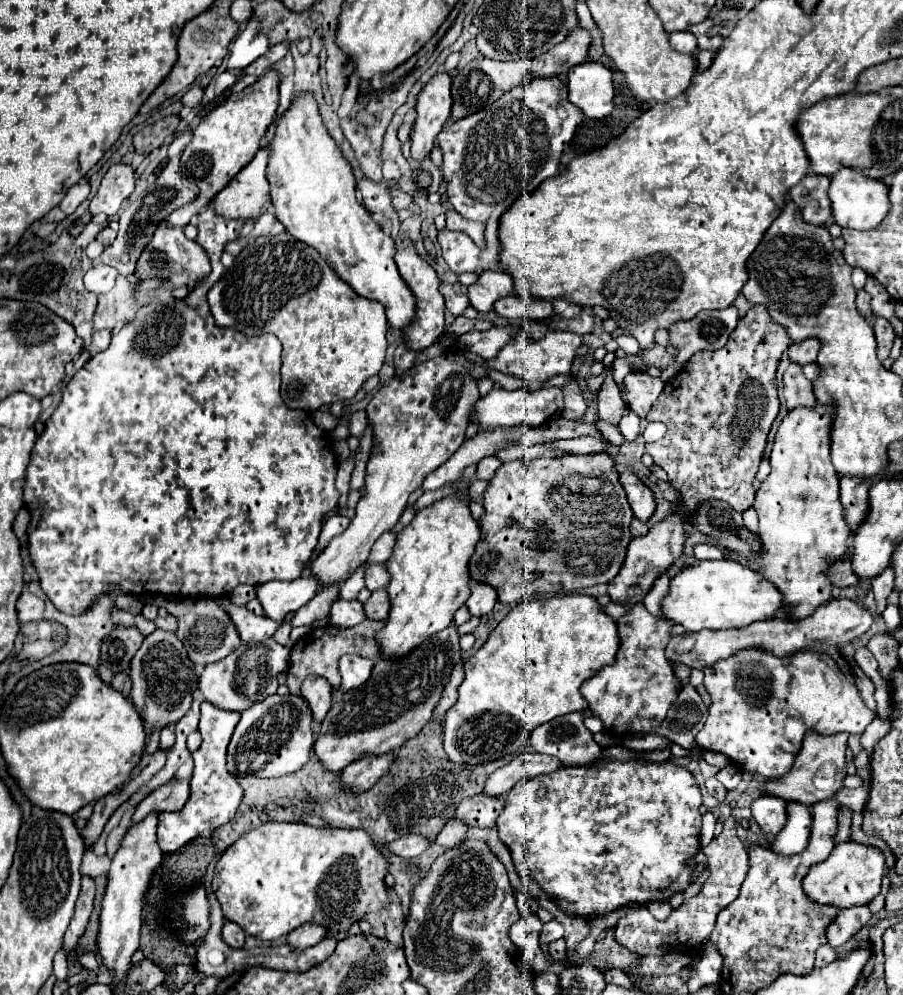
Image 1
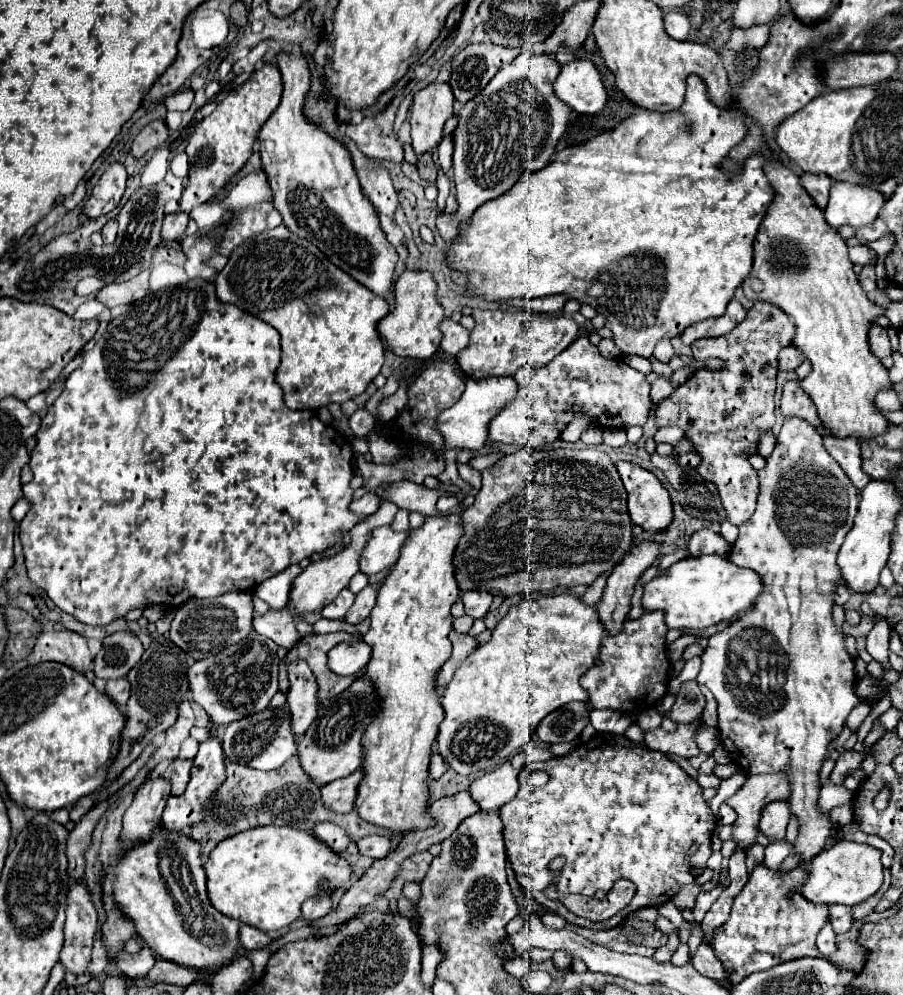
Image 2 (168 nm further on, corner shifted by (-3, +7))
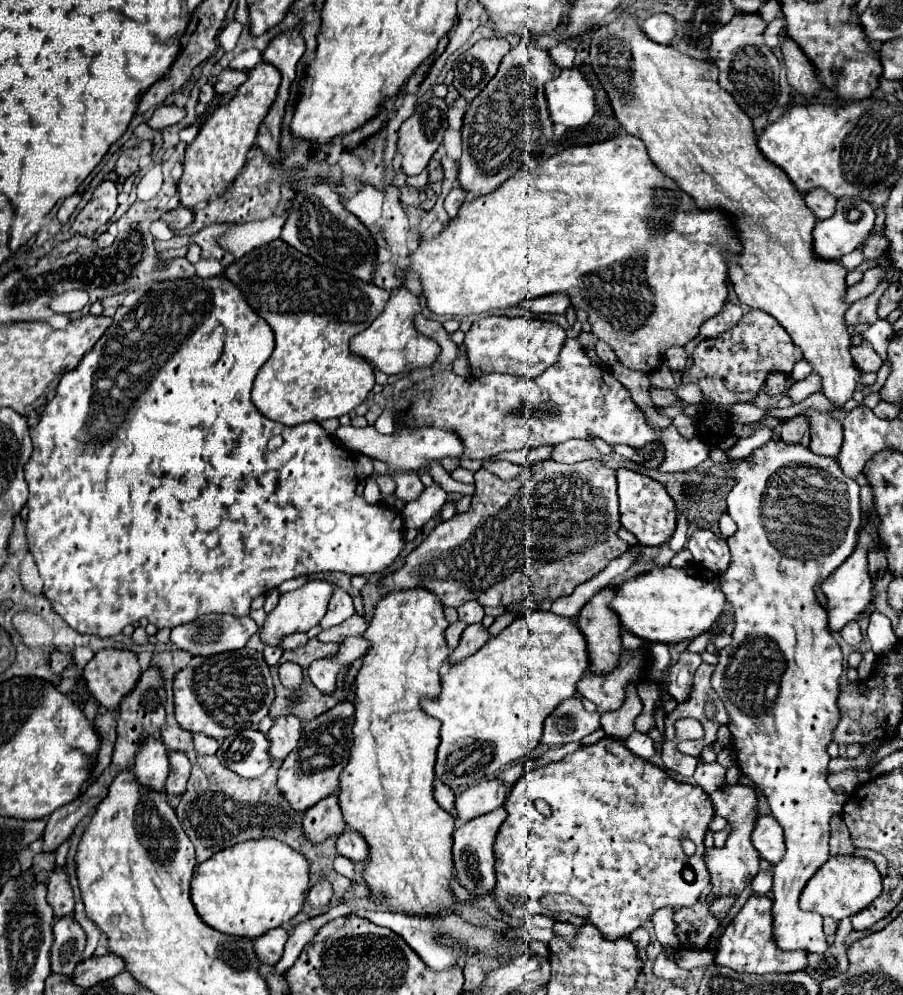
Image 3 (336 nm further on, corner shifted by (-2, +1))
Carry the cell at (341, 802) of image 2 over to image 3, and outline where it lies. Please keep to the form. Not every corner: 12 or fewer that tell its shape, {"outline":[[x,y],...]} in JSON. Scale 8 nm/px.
{"outline":[[336,795],[304,813],[302,833],[314,845],[340,835]]}

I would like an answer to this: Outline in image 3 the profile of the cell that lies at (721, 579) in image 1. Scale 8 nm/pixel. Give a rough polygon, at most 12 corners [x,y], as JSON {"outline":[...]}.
{"outline":[[654,567],[616,587],[624,631],[674,645],[726,603],[704,567]]}

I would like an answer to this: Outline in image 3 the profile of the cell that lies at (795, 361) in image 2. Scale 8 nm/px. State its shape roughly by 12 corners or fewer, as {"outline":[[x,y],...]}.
{"outline":[[770,373],[766,379],[766,395],[784,393],[784,373]]}

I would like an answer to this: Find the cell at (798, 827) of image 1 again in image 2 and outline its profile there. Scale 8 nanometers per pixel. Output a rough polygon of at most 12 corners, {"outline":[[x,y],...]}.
{"outline":[[775,841],[765,849],[765,865],[779,865],[793,851],[793,843]]}

